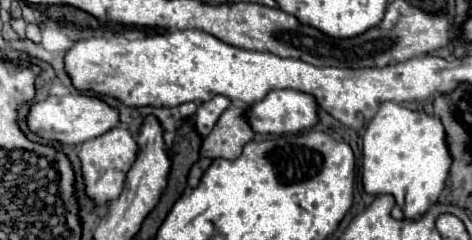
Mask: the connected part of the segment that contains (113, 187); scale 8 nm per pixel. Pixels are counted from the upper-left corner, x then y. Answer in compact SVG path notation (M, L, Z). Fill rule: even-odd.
M112 128L106 134L84 142L78 150L78 158L82 164L82 180L84 180L84 194L96 204L102 206L106 202L116 200L122 194L124 178L134 164L138 154L138 144L126 128Z

